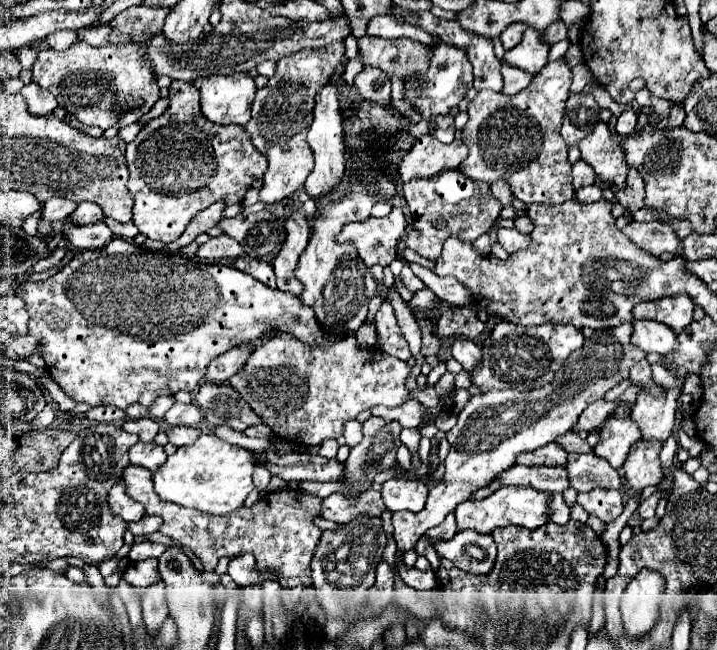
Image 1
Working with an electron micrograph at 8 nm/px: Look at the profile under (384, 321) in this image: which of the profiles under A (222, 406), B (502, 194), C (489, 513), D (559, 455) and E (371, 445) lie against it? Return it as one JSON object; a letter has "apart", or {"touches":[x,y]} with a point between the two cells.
{"A":"apart","B":"apart","C":"apart","D":"apart","E":"apart"}

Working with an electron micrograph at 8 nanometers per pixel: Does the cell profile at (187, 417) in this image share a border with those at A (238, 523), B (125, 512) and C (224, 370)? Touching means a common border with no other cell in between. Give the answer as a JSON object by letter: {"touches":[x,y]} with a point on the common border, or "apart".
{"A":"apart","B":"apart","C":"apart"}

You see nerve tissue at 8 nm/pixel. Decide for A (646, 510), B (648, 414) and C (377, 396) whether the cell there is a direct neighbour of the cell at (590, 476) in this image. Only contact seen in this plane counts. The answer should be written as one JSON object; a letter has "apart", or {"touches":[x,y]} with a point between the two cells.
{"A":"apart","B":"apart","C":"apart"}

